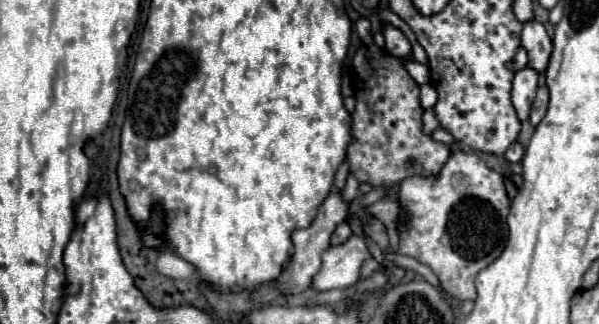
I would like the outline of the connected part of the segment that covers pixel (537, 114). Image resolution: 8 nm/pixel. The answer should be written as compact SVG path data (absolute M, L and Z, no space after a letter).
M540 75L538 79L538 91L536 91L536 99L532 103L532 111L530 111L530 123L532 125L538 125L544 117L548 109L548 87L544 83L544 75Z

